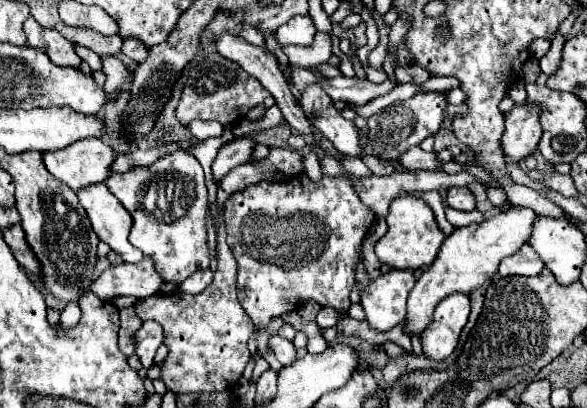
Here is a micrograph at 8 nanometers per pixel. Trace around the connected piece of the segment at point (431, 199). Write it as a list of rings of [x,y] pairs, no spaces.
[[[438,191],[411,192],[411,194],[415,197],[422,198],[428,204],[435,215],[438,227],[445,236],[453,232],[454,227],[446,219],[442,198]]]

